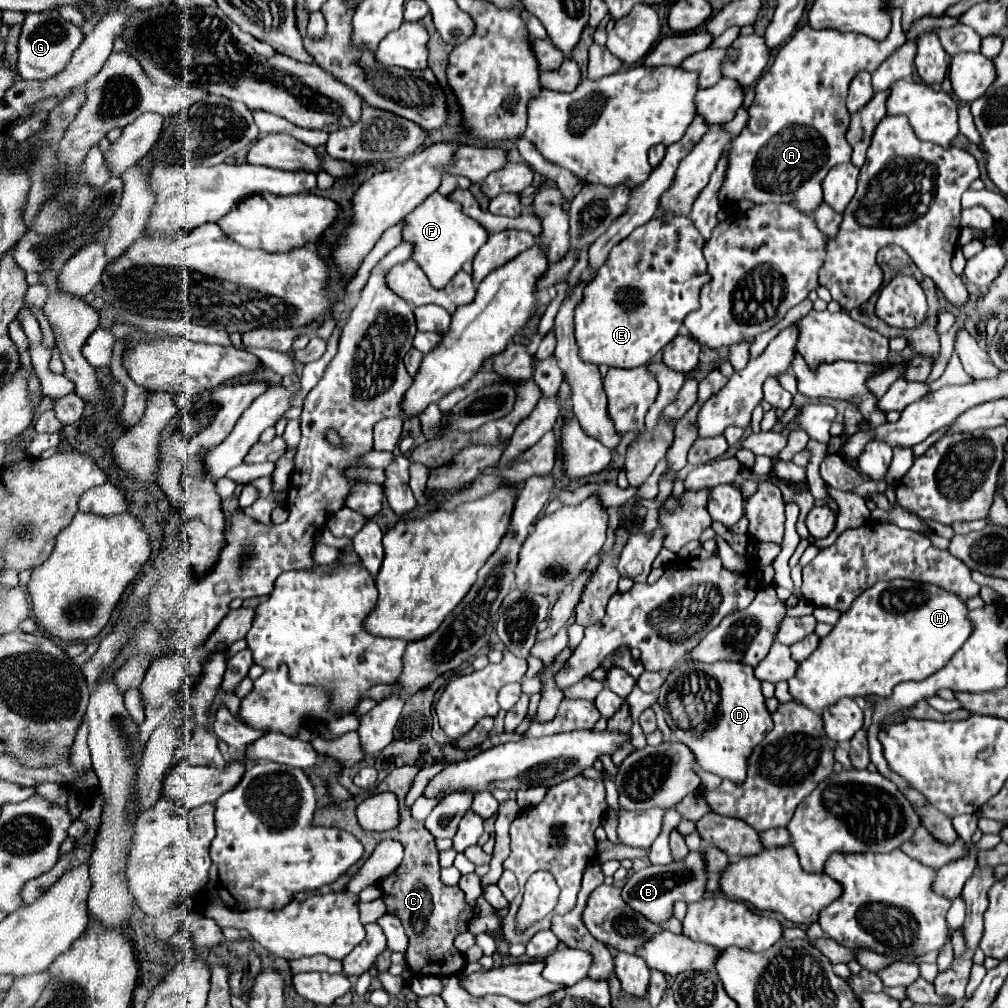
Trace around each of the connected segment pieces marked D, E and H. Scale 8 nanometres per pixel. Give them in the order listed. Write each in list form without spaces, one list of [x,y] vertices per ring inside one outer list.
[[[680,662],[674,670],[668,672],[658,692],[658,702],[664,708],[664,718],[670,730],[674,732],[676,740],[684,742],[694,752],[698,766],[738,784],[746,778],[748,756],[774,726],[772,716],[766,710],[764,696],[760,692],[760,680],[754,676],[754,668],[740,666],[740,662]]]
[[[654,216],[652,222],[636,228],[608,256],[592,282],[584,288],[584,300],[574,312],[574,334],[580,346],[580,356],[592,364],[616,368],[636,368],[648,364],[680,330],[686,314],[696,310],[698,294],[708,282],[706,260],[702,256],[704,238],[694,228],[688,216]]]
[[[912,580],[876,582],[852,602],[818,650],[800,664],[796,676],[788,680],[790,694],[818,714],[844,696],[890,696],[896,684],[924,680],[946,666],[972,630],[966,602],[948,590]]]

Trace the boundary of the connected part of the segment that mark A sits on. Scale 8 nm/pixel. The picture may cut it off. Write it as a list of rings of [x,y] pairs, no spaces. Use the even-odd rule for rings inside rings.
[[[900,10],[892,12],[892,30],[880,42],[852,32],[840,34],[836,30],[812,30],[810,26],[802,26],[784,46],[780,46],[774,64],[756,84],[756,98],[748,108],[748,124],[732,142],[726,180],[720,188],[722,204],[730,200],[750,200],[754,204],[796,202],[796,206],[808,214],[822,204],[822,180],[828,170],[851,161],[852,148],[846,142],[846,130],[850,124],[850,114],[846,110],[848,86],[860,70],[874,72],[898,46],[906,42],[900,16]]]

